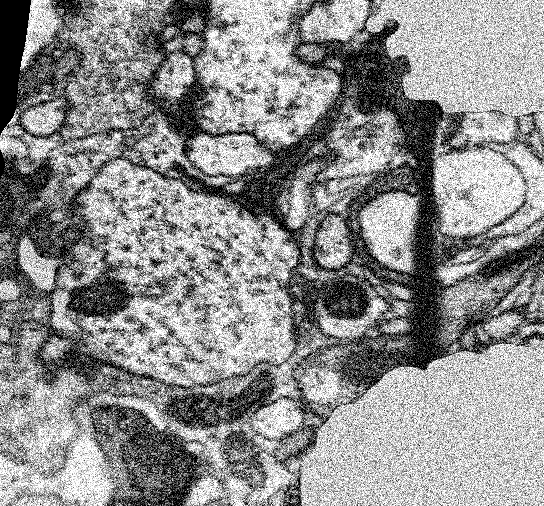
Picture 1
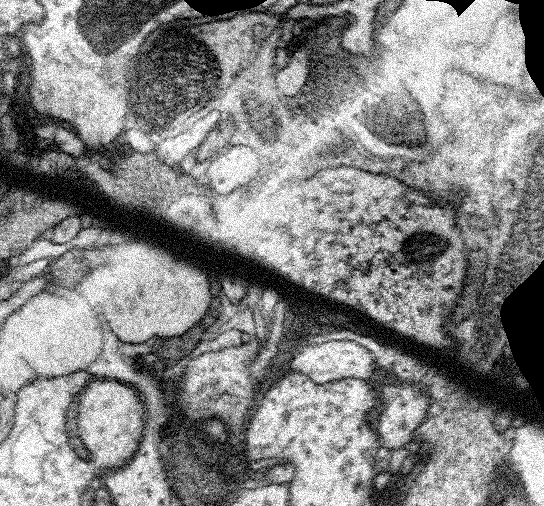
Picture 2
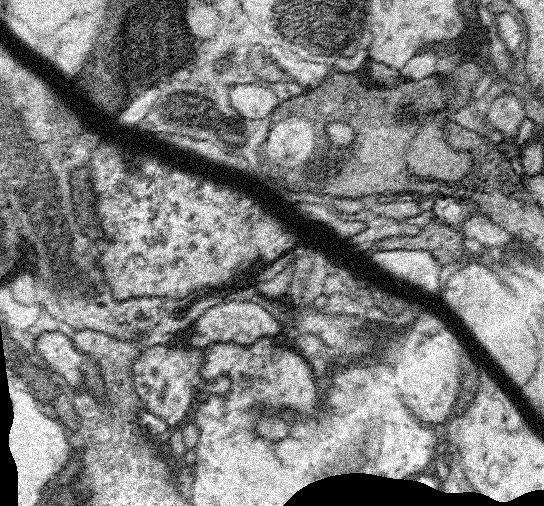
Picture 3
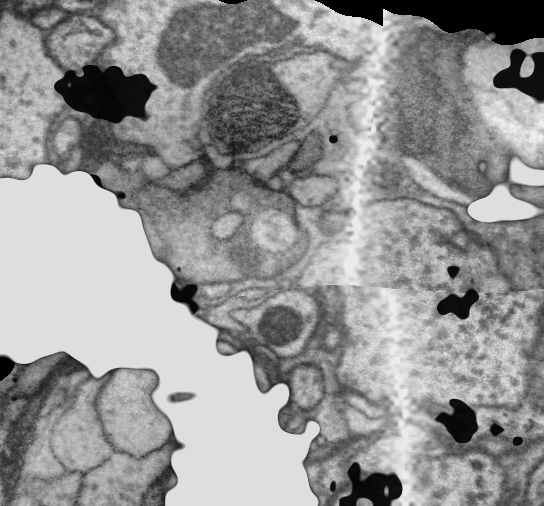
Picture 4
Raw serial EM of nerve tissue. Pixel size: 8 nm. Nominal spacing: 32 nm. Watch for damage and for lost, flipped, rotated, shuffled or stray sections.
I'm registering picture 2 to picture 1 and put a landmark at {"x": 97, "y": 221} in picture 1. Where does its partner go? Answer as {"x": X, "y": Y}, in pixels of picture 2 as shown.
{"x": 437, "y": 330}

